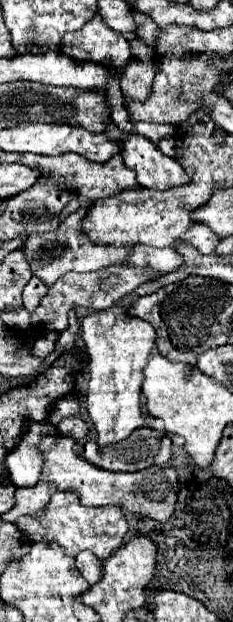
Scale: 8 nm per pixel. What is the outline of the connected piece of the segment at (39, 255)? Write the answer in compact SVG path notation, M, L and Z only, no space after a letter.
M87 207L71 213L55 231L49 231L45 235L29 235L27 239L27 247L23 247L23 255L27 259L27 263L31 265L31 273L33 277L39 277L43 281L43 285L51 287L61 275L65 275L67 271L99 271L103 267L109 267L111 263L123 263L129 249L115 249L115 247L99 247L93 245L85 233L81 231L81 219L87 213Z

